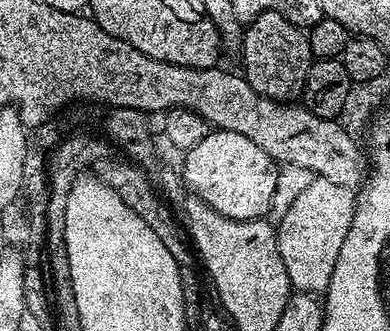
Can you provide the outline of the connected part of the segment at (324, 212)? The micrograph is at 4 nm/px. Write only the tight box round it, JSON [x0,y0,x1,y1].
[276,177,357,295]

